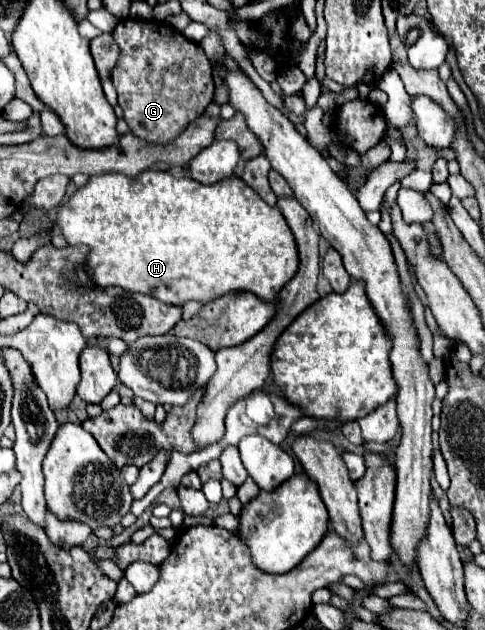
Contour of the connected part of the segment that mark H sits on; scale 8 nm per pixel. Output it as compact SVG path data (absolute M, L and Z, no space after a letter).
M144 170L142 174L138 174L136 178L128 178L126 174L100 174L96 178L90 178L86 186L78 188L56 212L56 224L60 226L62 236L66 238L68 244L84 244L90 248L88 256L86 256L86 272L90 276L90 280L94 284L98 284L100 288L108 288L108 286L120 286L124 290L130 292L138 292L138 294L146 294L152 296L164 304L186 304L190 300L198 300L198 302L210 302L216 300L218 296L224 296L228 292L234 290L248 290L254 292L256 296L260 296L262 300L266 298L276 298L278 292L282 290L282 286L296 274L298 270L298 250L296 250L296 242L292 232L288 230L288 224L284 220L284 216L280 216L278 208L268 206L242 178L234 176L234 178L224 178L216 184L200 184L194 182L190 176L174 176L170 172L162 172L162 170Z

